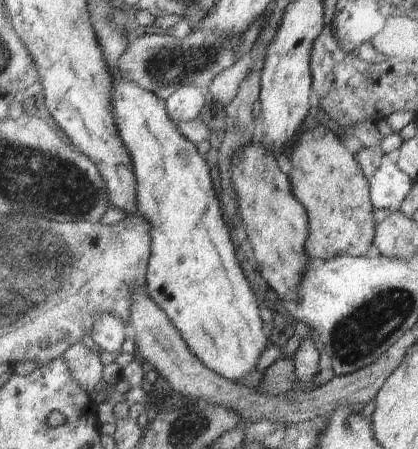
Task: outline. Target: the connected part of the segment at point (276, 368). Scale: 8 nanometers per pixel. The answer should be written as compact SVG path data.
M286 358L275 361L264 370L262 385L257 388L263 395L281 395L292 391L299 379L295 373L295 360Z

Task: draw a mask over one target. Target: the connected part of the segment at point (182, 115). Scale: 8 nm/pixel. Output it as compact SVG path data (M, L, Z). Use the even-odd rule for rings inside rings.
M184 87L167 101L167 111L175 123L193 121L199 118L205 108L205 91L195 87Z

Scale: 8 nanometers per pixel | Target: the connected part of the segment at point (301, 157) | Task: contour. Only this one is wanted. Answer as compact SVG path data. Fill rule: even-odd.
M316 125L311 130L300 134L295 144L287 151L286 156L293 165L293 170L290 172L293 194L307 208L311 222L311 234L309 234L309 240L305 246L309 257L325 261L346 255L365 257L365 251L375 242L376 228L378 227L374 216L376 209L371 199L370 183L363 173L357 156L353 156L343 146L338 130L333 125L329 127Z

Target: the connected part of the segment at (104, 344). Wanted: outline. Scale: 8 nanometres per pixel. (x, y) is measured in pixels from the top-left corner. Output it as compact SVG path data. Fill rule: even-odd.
M97 314L93 324L92 339L102 351L112 356L121 354L123 342L129 339L128 326L115 314Z

